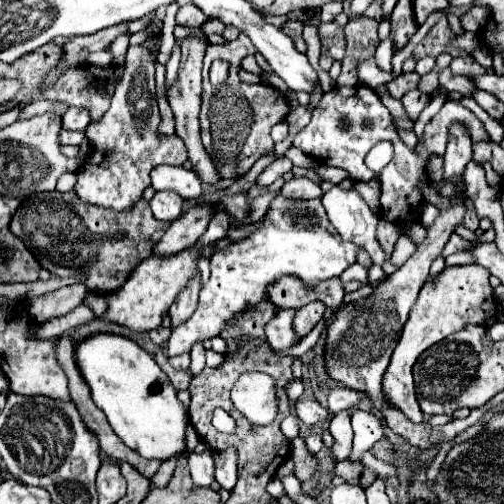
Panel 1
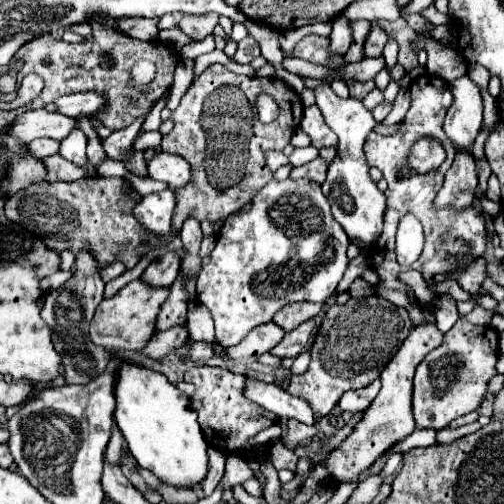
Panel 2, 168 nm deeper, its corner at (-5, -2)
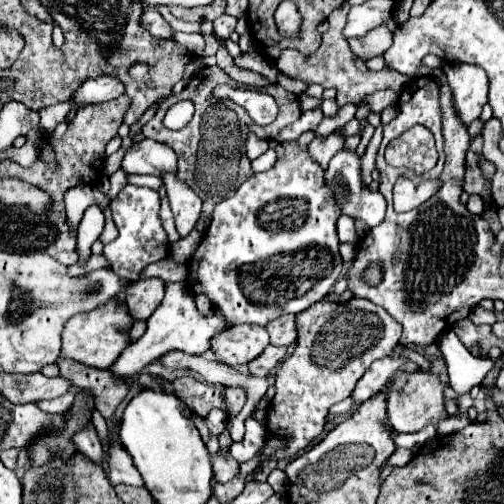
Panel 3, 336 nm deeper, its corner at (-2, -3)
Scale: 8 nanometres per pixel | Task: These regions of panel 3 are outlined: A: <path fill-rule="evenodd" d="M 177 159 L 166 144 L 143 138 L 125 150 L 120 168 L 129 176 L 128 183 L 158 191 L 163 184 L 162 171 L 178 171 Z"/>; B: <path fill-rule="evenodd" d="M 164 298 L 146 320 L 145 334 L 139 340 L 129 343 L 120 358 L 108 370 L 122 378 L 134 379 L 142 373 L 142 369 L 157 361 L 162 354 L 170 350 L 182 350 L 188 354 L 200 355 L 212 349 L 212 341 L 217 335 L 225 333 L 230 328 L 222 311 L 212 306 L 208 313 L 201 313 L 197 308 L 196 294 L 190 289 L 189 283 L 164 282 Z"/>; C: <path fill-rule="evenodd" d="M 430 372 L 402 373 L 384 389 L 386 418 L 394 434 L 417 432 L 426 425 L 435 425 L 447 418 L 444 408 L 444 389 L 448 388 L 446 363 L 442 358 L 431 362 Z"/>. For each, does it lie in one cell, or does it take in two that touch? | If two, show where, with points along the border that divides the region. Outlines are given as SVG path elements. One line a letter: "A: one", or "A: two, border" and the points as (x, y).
A: two, border (129, 176), (132, 174), (151, 174), (159, 177)
B: one
C: one

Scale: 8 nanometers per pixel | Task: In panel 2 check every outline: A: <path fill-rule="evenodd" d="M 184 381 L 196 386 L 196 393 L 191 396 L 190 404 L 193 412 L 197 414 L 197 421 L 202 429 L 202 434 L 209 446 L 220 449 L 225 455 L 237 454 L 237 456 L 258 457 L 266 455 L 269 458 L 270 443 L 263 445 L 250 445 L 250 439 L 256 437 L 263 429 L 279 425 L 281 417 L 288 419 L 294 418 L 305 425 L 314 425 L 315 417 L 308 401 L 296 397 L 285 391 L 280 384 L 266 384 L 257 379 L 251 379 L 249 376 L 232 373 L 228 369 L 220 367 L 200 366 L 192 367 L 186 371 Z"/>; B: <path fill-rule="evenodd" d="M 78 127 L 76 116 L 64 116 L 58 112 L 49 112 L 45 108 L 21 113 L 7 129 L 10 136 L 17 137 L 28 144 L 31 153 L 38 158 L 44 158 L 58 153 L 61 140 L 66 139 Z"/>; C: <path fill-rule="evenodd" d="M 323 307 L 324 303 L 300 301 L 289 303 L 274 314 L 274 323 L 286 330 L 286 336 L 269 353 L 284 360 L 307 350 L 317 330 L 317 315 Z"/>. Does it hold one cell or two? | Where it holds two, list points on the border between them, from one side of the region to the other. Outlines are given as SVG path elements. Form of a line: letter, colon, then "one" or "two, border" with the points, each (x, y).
A: two, border (247, 376), (244, 395), (280, 417)
B: two, border (60, 140), (51, 137), (38, 137), (29, 144)
C: two, border (316, 318), (311, 316), (286, 332)

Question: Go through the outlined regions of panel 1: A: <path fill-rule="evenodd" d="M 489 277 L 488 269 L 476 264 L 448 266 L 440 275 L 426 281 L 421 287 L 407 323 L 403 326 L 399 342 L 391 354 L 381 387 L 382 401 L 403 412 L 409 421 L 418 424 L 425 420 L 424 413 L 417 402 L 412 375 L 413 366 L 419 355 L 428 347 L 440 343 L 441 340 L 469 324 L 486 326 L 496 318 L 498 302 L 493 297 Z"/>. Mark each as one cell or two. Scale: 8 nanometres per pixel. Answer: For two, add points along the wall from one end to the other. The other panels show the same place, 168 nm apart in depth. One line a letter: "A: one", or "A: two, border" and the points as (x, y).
A: one

